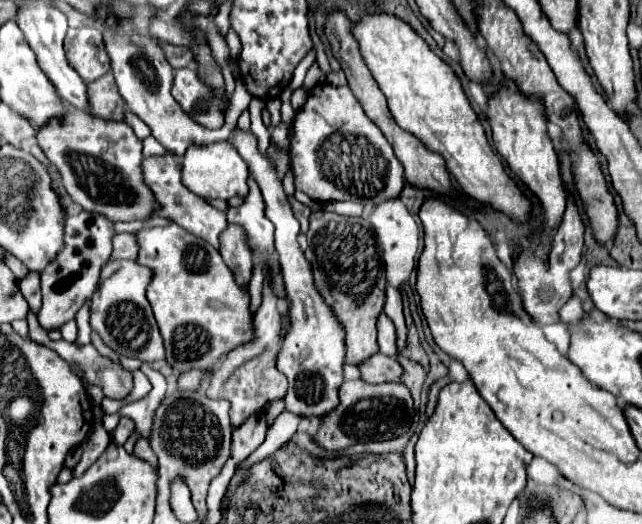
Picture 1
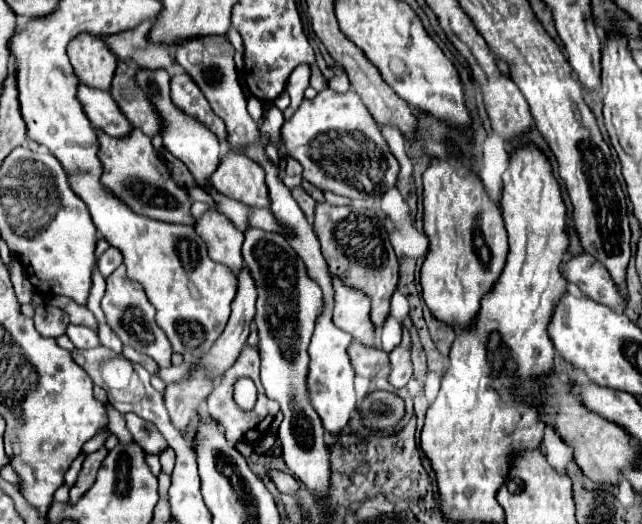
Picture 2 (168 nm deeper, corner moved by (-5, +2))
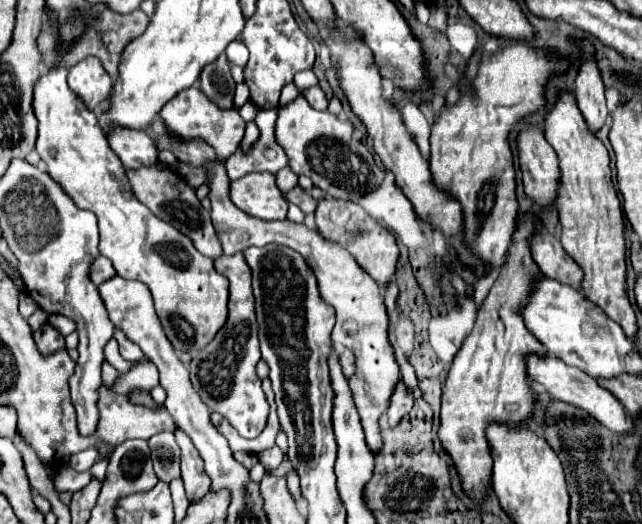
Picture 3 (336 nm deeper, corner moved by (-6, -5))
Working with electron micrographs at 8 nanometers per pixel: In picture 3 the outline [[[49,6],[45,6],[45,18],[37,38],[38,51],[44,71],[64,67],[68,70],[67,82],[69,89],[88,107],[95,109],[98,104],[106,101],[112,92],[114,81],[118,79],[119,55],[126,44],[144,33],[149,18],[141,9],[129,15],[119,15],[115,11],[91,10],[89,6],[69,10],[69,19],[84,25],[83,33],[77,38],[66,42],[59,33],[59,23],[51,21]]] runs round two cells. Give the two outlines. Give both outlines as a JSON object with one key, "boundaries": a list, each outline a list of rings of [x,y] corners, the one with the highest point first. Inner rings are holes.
{"boundaries":[[[[46,5],[44,22],[42,22],[37,38],[42,69],[47,71],[64,67],[66,70],[70,70],[78,62],[93,56],[99,59],[99,63],[102,63],[105,71],[114,81],[118,79],[119,55],[121,55],[123,47],[126,47],[126,44],[134,40],[135,37],[142,35],[149,24],[148,16],[141,9],[137,9],[129,15],[119,15],[115,11],[105,10],[97,12],[96,10],[91,10],[89,6],[76,6],[69,10],[69,19],[81,22],[84,25],[83,33],[77,35],[77,38],[66,42],[59,33],[59,23],[51,21],[51,13],[49,6]]],[[[93,56],[70,68],[67,82],[69,89],[90,110],[110,97],[114,84],[114,80],[107,74],[102,63],[99,63],[99,59]]]]}

